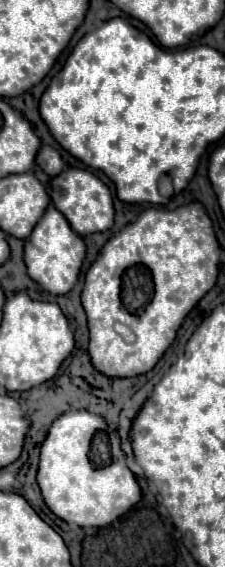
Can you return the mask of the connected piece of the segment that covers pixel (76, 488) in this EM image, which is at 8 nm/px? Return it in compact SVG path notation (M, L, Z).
M69 411L63 413L61 417L57 417L41 445L39 451L39 469L37 469L37 483L43 495L45 505L63 521L67 523L75 523L77 527L85 529L85 527L105 527L109 523L113 523L117 517L121 517L123 513L127 513L133 505L139 503L141 499L141 489L139 483L135 479L135 475L125 467L123 455L121 451L113 453L111 465L103 467L103 469L95 469L89 461L89 449L91 449L91 441L95 437L95 433L105 431L107 425L101 417L91 415L89 411Z

